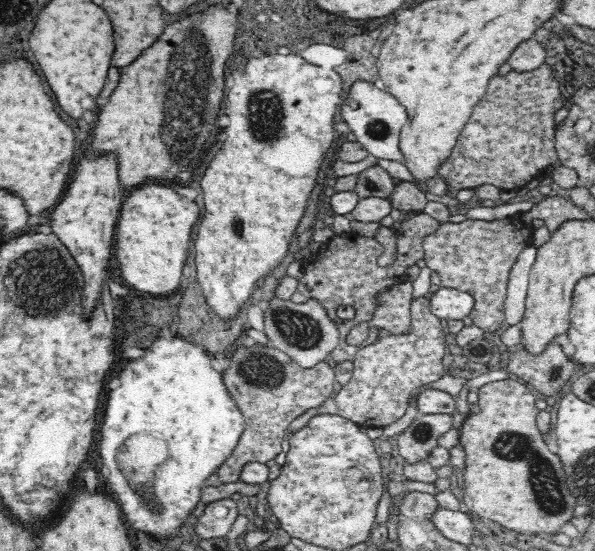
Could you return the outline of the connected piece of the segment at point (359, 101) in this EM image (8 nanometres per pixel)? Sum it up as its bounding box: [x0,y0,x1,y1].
[339,79,407,165]

